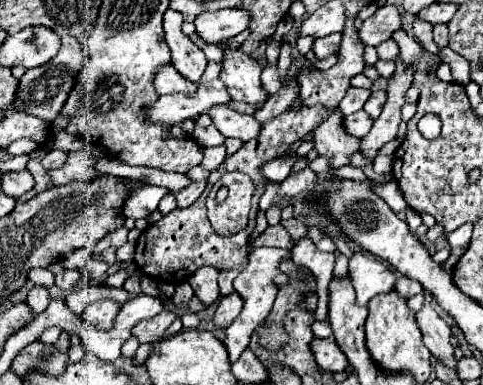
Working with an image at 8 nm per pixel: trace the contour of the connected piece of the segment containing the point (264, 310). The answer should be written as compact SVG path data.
M255 248L251 250L249 254L249 264L247 268L235 278L233 286L235 286L235 292L243 298L243 310L241 314L235 318L235 322L225 330L225 348L229 352L229 362L237 362L237 358L241 356L243 350L247 350L249 346L249 340L251 340L251 334L255 332L255 328L259 328L265 318L269 316L271 308L273 308L273 302L277 298L277 290L279 286L275 284L275 276L279 274L279 266L283 260L289 260L291 258L291 250L281 250L281 248Z

